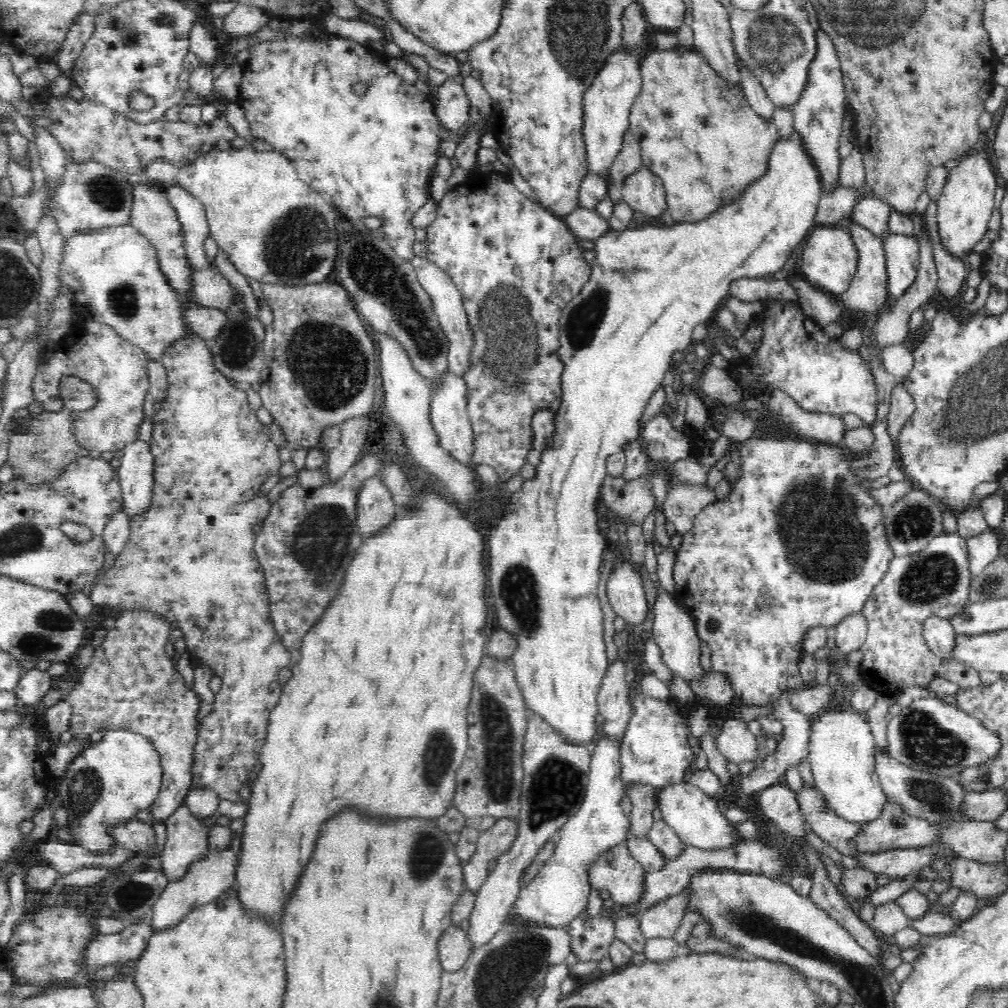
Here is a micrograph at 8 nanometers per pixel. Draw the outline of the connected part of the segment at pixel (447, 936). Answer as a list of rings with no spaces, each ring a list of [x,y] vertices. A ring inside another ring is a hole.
[[[452,924],[444,930],[438,942],[439,959],[444,972],[454,973],[460,970],[471,955],[472,941],[466,930]]]

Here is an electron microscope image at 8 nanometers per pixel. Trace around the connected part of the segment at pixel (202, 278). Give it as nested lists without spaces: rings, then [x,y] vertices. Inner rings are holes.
[[[206,268],[194,272],[192,298],[202,307],[221,309],[232,307],[238,300],[236,288],[216,269]]]

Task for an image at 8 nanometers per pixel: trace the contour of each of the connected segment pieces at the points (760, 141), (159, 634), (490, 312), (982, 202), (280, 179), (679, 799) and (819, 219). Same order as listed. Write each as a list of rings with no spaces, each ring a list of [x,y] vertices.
[[[681,46],[666,51],[656,50],[640,62],[640,73],[642,73],[643,86],[632,105],[628,131],[636,137],[637,145],[641,150],[643,165],[648,167],[654,175],[657,175],[663,181],[667,197],[666,218],[669,222],[678,225],[684,224],[684,222],[692,225],[695,222],[702,222],[708,216],[712,216],[716,212],[726,209],[735,201],[744,197],[744,190],[748,190],[749,186],[759,182],[768,173],[770,154],[778,138],[778,129],[774,125],[774,121],[765,122],[760,116],[756,116],[756,113],[752,112],[751,106],[746,102],[744,94],[740,93],[738,88],[729,88],[721,78],[717,78],[715,72],[713,72],[697,52]]]
[[[123,611],[116,616],[113,628],[104,636],[104,642],[94,648],[91,664],[79,682],[65,696],[65,701],[72,708],[69,734],[94,734],[98,731],[127,730],[146,737],[160,757],[163,770],[161,788],[149,812],[153,822],[165,822],[169,814],[185,800],[191,790],[192,775],[189,766],[192,764],[193,746],[196,742],[197,720],[200,709],[200,698],[192,688],[186,688],[184,678],[174,664],[174,658],[165,653],[166,644],[170,641],[171,628],[159,616],[145,611]]]
[[[494,171],[475,172],[470,174],[467,181],[460,182],[460,186],[450,189],[450,191],[440,200],[437,205],[436,219],[427,228],[427,238],[424,242],[427,247],[427,259],[438,268],[441,268],[456,285],[461,292],[463,306],[467,313],[476,346],[472,352],[472,370],[464,376],[468,387],[468,418],[472,423],[474,433],[474,454],[472,454],[472,465],[491,466],[497,472],[499,482],[508,482],[512,476],[520,472],[520,468],[527,462],[528,452],[533,449],[532,416],[540,409],[546,409],[556,398],[560,398],[560,375],[563,369],[562,361],[557,355],[559,349],[559,318],[563,309],[580,294],[584,284],[590,280],[592,274],[592,264],[584,260],[582,246],[569,229],[564,219],[550,213],[540,204],[528,200],[524,196],[524,190],[517,190],[513,182],[510,181],[509,173],[497,173]]]
[[[986,150],[967,154],[959,160],[958,166],[949,171],[942,194],[936,201],[936,227],[938,243],[952,258],[962,259],[966,252],[972,251],[975,244],[982,241],[988,230],[989,219],[995,208],[996,175],[988,165]]]
[[[252,146],[244,149],[234,150],[220,150],[213,149],[207,153],[201,153],[196,160],[192,161],[183,168],[178,168],[166,164],[161,160],[156,160],[148,166],[144,166],[142,173],[150,179],[158,181],[164,188],[172,186],[172,184],[180,184],[185,190],[188,190],[203,206],[207,215],[207,223],[209,224],[209,235],[212,241],[216,242],[218,249],[226,252],[228,260],[234,264],[234,268],[245,276],[245,278],[252,278],[258,280],[261,284],[272,284],[280,286],[304,286],[312,284],[320,284],[326,282],[330,272],[334,270],[336,264],[336,254],[338,254],[338,234],[336,234],[336,226],[334,226],[334,218],[336,218],[336,210],[328,208],[328,204],[324,198],[317,194],[310,186],[306,185],[300,179],[295,167],[289,162],[288,158],[282,156],[274,150],[257,150]]]
[[[688,781],[662,786],[660,790],[657,790],[655,801],[658,810],[662,812],[661,820],[678,835],[685,845],[713,849],[738,843],[735,842],[737,838],[733,834],[733,823],[728,821],[724,812],[718,808],[716,797],[704,795],[702,790]]]
[[[840,185],[834,192],[822,195],[815,222],[822,226],[833,226],[842,219],[850,218],[858,202],[870,195],[868,188],[865,191]]]

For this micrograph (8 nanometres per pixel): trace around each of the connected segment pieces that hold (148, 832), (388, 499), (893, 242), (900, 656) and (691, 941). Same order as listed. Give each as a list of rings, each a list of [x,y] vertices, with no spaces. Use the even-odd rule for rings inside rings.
[[[136,818],[112,828],[110,833],[116,839],[118,846],[131,850],[135,854],[155,847],[156,836],[153,825],[140,822]]]
[[[379,473],[368,478],[357,498],[356,528],[361,538],[368,540],[386,530],[394,522],[396,514],[399,514],[399,510],[394,504],[392,493]]]
[[[892,234],[883,241],[891,301],[898,300],[910,286],[918,268],[918,242],[914,236]]]
[[[944,532],[932,538],[924,550],[898,555],[892,559],[888,572],[874,587],[862,610],[868,623],[867,637],[859,648],[864,656],[858,668],[862,675],[860,678],[863,685],[874,688],[878,693],[895,695],[910,686],[928,689],[933,679],[939,675],[942,662],[927,646],[922,632],[924,622],[932,616],[951,622],[954,616],[958,616],[964,610],[966,602],[969,602],[969,590],[973,579],[968,566],[970,563],[968,562],[967,539],[959,533]]]
[[[701,918],[700,922],[690,930],[690,938],[686,940],[686,947],[693,953],[715,953],[721,956],[731,956],[737,960],[748,959],[750,954],[744,952],[740,945],[734,945],[732,941],[718,937],[713,932],[713,925],[708,919]]]

